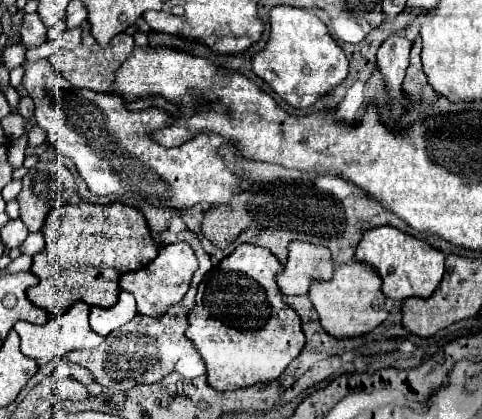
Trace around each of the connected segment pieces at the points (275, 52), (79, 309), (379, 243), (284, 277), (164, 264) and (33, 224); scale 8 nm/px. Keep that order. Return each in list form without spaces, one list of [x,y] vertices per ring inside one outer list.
[[[272,6],[268,16],[272,26],[270,38],[264,50],[252,56],[252,70],[290,106],[308,108],[318,96],[326,94],[346,78],[348,60],[316,14],[294,6]]]
[[[76,302],[66,314],[62,316],[48,316],[48,322],[46,324],[32,324],[32,322],[16,322],[14,324],[14,330],[18,332],[20,336],[20,350],[34,358],[34,360],[42,360],[40,364],[44,362],[50,362],[50,360],[56,360],[56,358],[64,358],[68,352],[72,350],[90,350],[90,348],[96,348],[100,346],[100,342],[104,340],[100,334],[94,334],[94,330],[90,330],[90,324],[88,324],[88,312],[90,312],[90,306],[86,306],[86,302]]]
[[[378,226],[370,232],[366,232],[356,248],[354,260],[366,262],[372,268],[376,268],[382,276],[382,290],[384,296],[392,300],[406,300],[406,298],[428,298],[434,294],[434,290],[440,286],[442,276],[444,276],[444,260],[446,256],[432,248],[430,244],[400,232],[394,226]]]
[[[294,240],[288,244],[288,260],[276,282],[284,294],[308,294],[314,278],[328,280],[334,272],[334,262],[326,246]]]
[[[174,242],[168,246],[162,246],[154,262],[146,264],[144,270],[134,270],[134,272],[124,272],[120,278],[120,288],[134,294],[138,312],[148,314],[148,316],[160,316],[164,314],[172,304],[180,302],[182,296],[186,294],[192,274],[198,268],[198,260],[190,244],[186,242]]]
[[[40,160],[22,178],[22,184],[24,184],[24,188],[22,188],[22,192],[18,194],[16,200],[20,204],[20,218],[22,218],[22,222],[26,224],[26,228],[30,232],[38,232],[42,228],[42,224],[44,224],[44,218],[46,218],[48,210],[54,208],[64,198],[66,198],[66,202],[70,202],[74,198],[74,192],[76,192],[74,176],[70,174],[70,170],[60,160],[50,160],[50,162]]]

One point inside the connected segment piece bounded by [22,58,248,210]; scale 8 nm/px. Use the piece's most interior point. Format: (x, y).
(109, 144)

